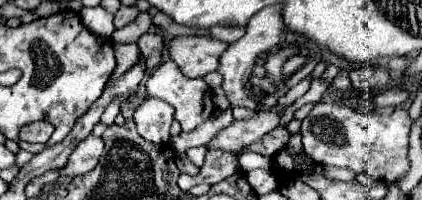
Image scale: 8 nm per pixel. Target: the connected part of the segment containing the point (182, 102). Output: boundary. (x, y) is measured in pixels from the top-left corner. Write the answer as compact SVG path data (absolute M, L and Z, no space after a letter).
M168 60L168 62L160 64L156 70L152 70L152 74L146 80L146 92L148 92L148 96L160 96L164 102L174 106L174 110L176 110L174 118L180 122L182 132L192 132L198 124L206 122L214 112L210 86L202 78L186 78L172 60Z

